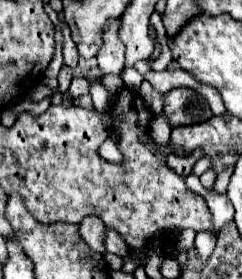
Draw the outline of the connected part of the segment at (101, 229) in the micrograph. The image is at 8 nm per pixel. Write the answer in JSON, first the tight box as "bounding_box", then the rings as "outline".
{"bounding_box":[79,217,107,255],"outline":[[[85,217],[79,223],[79,233],[81,233],[85,243],[95,253],[105,255],[105,233],[107,233],[107,227],[105,227],[105,223],[99,217]]]}

